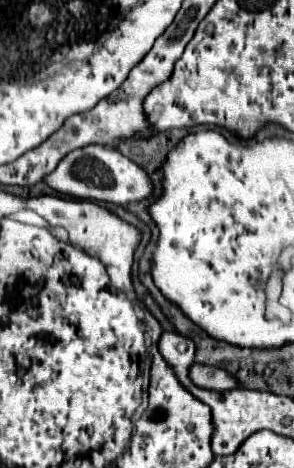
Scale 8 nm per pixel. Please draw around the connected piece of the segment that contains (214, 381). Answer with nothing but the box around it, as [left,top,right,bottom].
[190,364,238,390]

